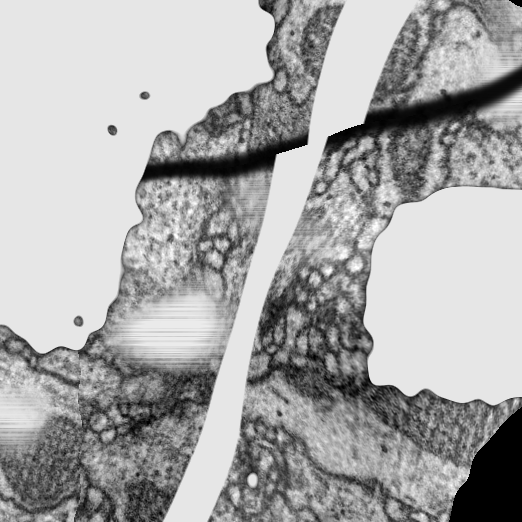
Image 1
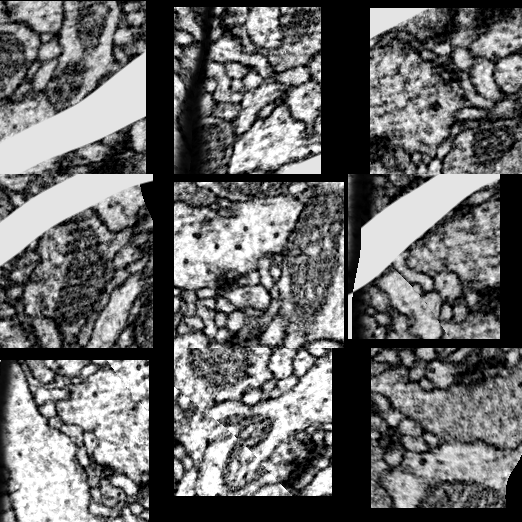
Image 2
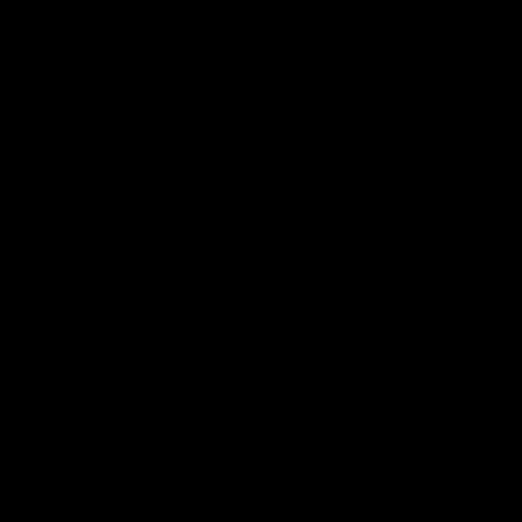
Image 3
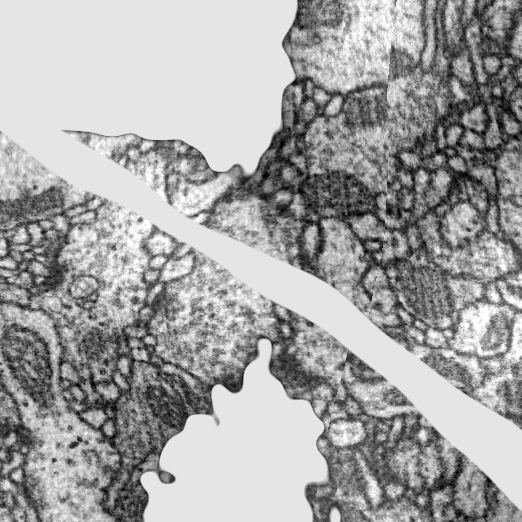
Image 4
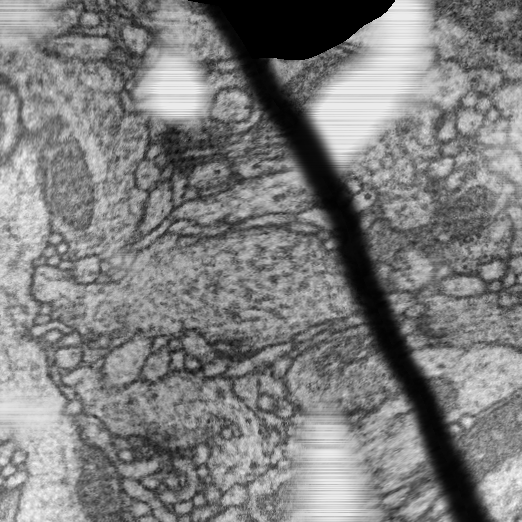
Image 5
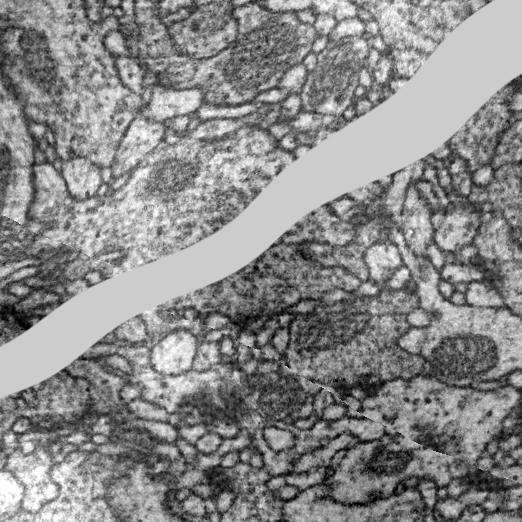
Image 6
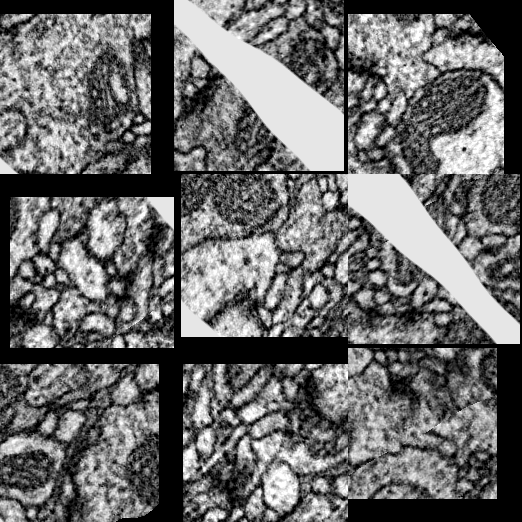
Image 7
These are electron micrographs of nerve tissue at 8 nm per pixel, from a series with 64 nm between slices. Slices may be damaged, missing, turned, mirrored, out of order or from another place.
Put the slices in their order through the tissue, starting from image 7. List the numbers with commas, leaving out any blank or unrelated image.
7, 6, 1, 5, 4, 2

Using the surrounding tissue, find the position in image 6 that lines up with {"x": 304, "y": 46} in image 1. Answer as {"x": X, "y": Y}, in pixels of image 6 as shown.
{"x": 457, "y": 335}

